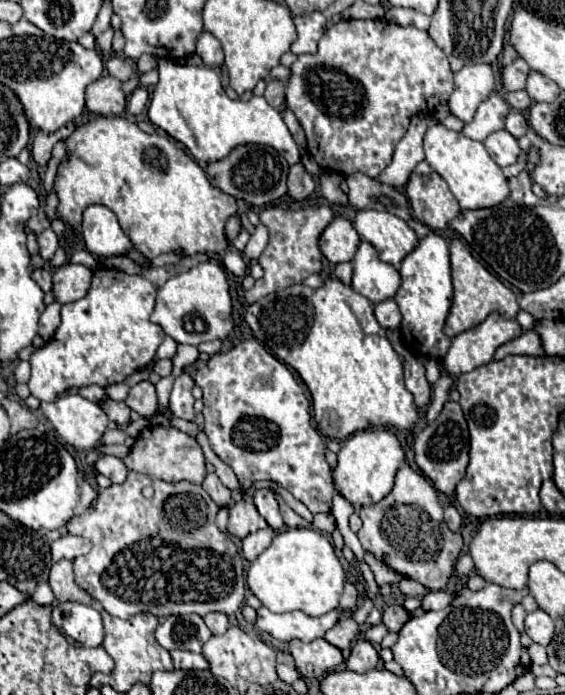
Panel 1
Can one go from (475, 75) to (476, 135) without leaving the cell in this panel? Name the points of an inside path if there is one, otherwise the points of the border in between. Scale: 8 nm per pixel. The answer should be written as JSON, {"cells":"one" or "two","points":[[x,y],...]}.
{"cells":"two","points":[[466,124],[470,123],[474,119],[478,106],[483,101],[485,101],[485,99],[488,99],[489,95],[492,95],[498,88]]}

